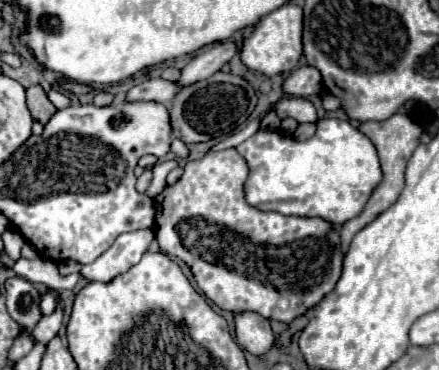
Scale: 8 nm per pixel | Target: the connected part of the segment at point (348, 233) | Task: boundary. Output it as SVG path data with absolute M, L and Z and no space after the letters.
M395 114L391 116L389 120L383 120L383 122L363 122L359 126L359 130L375 144L377 148L377 154L379 154L379 160L381 160L381 170L383 170L383 180L379 182L379 186L373 190L373 194L369 196L363 212L351 220L347 220L343 226L341 226L341 254L345 256L353 236L365 228L371 220L375 220L375 216L379 216L383 210L387 210L397 198L399 198L399 192L403 190L403 168L407 166L407 160L411 158L411 152L417 148L419 144L419 136L423 134L423 130L405 114Z

